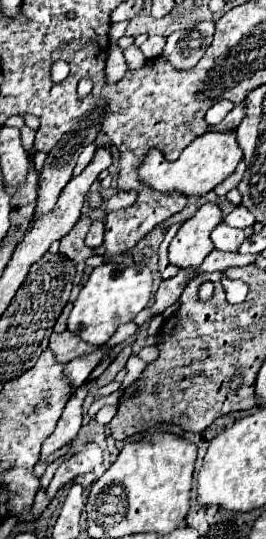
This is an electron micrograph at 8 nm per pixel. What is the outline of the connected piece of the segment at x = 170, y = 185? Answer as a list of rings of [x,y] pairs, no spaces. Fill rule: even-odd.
[[[208,132],[198,136],[174,162],[168,162],[158,148],[150,148],[138,166],[138,178],[162,194],[178,192],[182,196],[202,196],[228,178],[240,160],[242,150],[238,148],[234,132]]]

